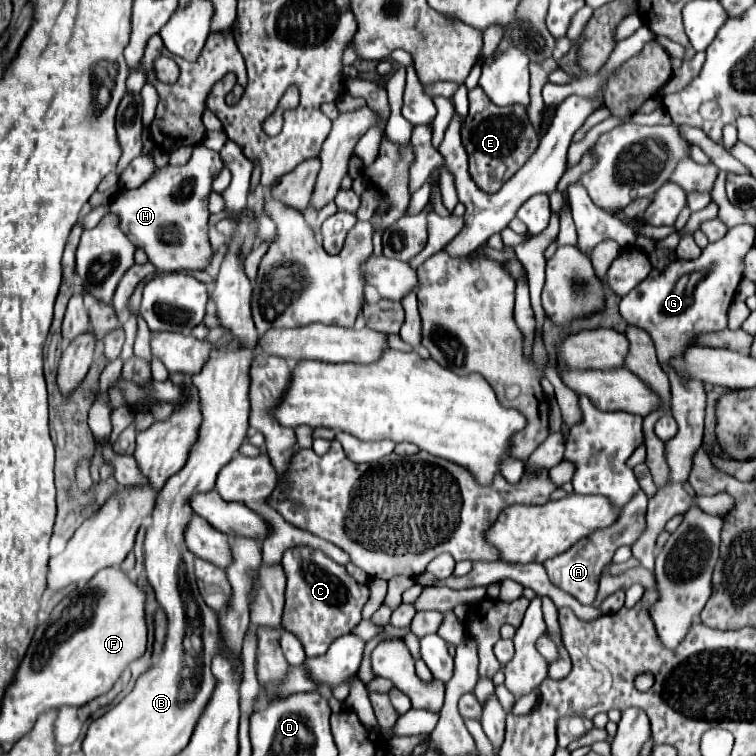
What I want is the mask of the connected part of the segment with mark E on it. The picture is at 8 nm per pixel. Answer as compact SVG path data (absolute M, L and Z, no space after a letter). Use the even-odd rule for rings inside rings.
M481 87L469 91L469 115L461 127L463 147L469 155L469 173L477 187L485 193L497 193L535 153L539 137L533 131L527 111L519 105L497 107L493 105ZM505 163L505 173L499 175L499 167Z

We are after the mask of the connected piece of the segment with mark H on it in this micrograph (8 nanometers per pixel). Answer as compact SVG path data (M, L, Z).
M199 143L193 147L193 155L189 163L181 167L173 167L173 165L161 167L141 187L121 189L117 197L109 203L109 213L115 213L119 217L119 227L123 229L123 233L127 233L127 237L135 243L137 249L143 249L147 253L149 263L153 263L157 271L163 271L163 273L193 271L193 269L205 269L205 265L209 265L213 251L207 237L207 219L209 219L207 199L211 193L211 181L221 169L223 169L223 161L219 153Z

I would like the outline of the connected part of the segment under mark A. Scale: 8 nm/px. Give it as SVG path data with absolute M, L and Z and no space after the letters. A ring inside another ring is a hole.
M639 491L621 511L619 519L601 531L595 531L591 537L587 537L585 541L579 541L577 545L573 545L569 551L561 553L555 559L545 561L545 569L547 575L551 579L553 585L561 587L563 591L571 593L573 597L577 597L577 601L581 601L583 605L593 605L595 595L597 595L597 585L599 585L599 577L601 571L611 563L613 553L623 547L623 545L633 545L643 533L645 533L645 513L647 513L647 495L643 491Z

